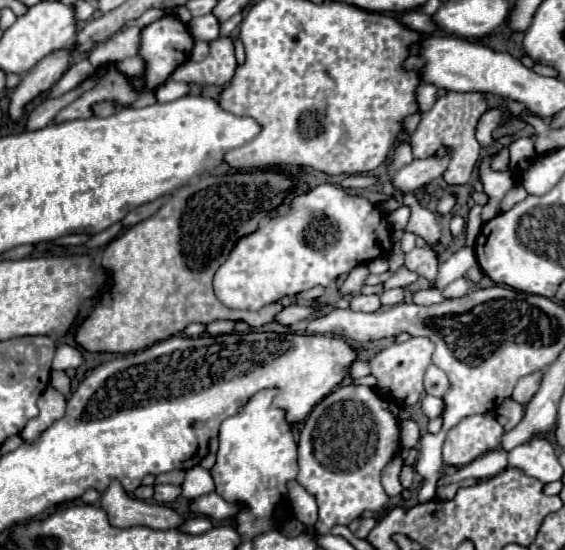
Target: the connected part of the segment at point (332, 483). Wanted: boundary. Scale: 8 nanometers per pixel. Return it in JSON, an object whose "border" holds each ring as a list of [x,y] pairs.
{"border":[[[354,384],[340,386],[314,406],[300,430],[298,440],[298,484],[316,498],[316,534],[330,534],[338,524],[348,526],[366,510],[378,512],[388,504],[382,488],[382,470],[400,450],[400,422],[388,412],[380,398],[368,398],[368,390],[354,390]]]}

